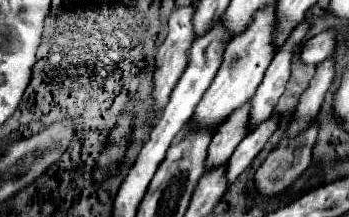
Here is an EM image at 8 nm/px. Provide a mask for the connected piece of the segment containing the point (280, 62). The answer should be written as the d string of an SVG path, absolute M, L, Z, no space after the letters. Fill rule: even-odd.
M307 20L297 26L297 30L289 36L289 42L275 54L273 62L269 64L269 70L265 72L265 78L261 80L255 96L249 100L251 110L249 110L249 130L253 130L257 124L269 120L273 114L273 108L279 100L279 96L285 90L285 84L289 80L291 72L291 58L295 56L295 46L301 42L301 38L307 32Z

